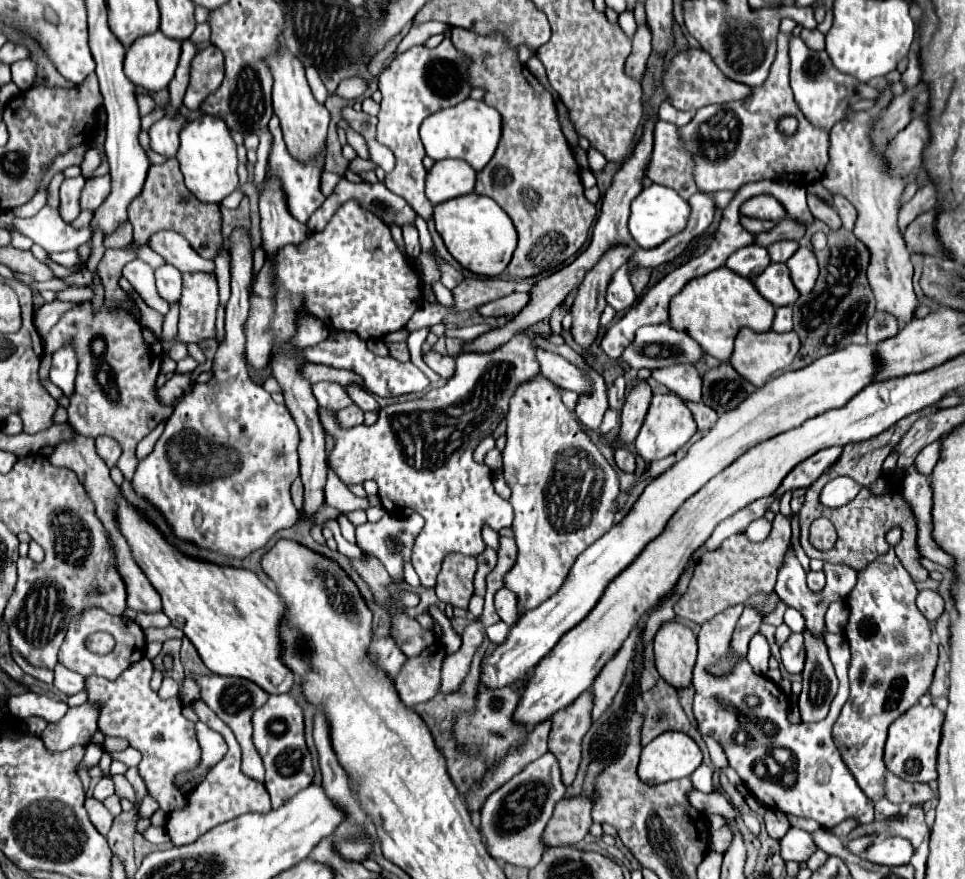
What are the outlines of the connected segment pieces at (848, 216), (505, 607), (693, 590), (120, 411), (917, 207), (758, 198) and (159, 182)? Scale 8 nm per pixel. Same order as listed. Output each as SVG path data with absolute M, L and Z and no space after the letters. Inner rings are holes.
M835 197L835 209L837 209L837 213L839 213L841 221L843 221L843 227L851 231L853 225L855 225L855 217L857 217L855 207L845 197Z
M499 589L495 595L495 609L499 617L511 627L515 621L519 621L519 601L517 595L511 593L509 589Z
M777 513L777 517L773 519L773 531L762 543L750 542L744 533L731 535L715 551L709 551L699 559L687 591L673 605L675 615L693 623L703 623L705 619L711 619L715 613L721 613L729 605L745 603L749 595L757 591L773 591L789 543L791 525L789 519L781 513Z
M83 301L61 315L57 325L43 337L43 343L47 353L55 353L67 343L73 345L79 367L75 393L67 407L69 425L83 437L107 435L115 439L122 449L116 466L125 479L131 480L139 463L133 453L137 441L173 413L173 405L163 405L157 399L155 379L163 361L161 341L127 311L113 311L107 305L93 311L93 303Z
M929 183L925 185L923 189L919 189L915 193L915 197L901 207L899 211L899 217L897 217L897 227L899 227L899 233L903 233L907 229L907 225L921 213L925 211L931 211L935 207L935 201L937 201L937 191L935 187Z
M755 195L755 197L747 199L741 205L741 213L747 217L769 219L769 221L779 221L787 215L785 207L773 195Z
M167 159L163 165L151 165L147 173L147 181L143 191L129 203L127 217L133 225L133 245L135 247L147 247L151 235L157 231L177 231L183 235L189 245L205 259L215 259L223 247L223 235L221 235L221 209L215 203L201 203L189 189L183 185L183 177L177 165L177 159Z

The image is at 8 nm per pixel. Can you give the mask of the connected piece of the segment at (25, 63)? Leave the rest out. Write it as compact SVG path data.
M23 59L23 61L17 61L11 65L11 75L13 75L13 83L25 91L33 85L33 79L35 79L35 63L31 59Z

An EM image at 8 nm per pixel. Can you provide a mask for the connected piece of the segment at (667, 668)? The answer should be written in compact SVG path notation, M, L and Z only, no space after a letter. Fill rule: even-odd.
M665 621L655 633L653 647L659 675L677 689L687 687L697 657L697 637L693 631L679 621Z

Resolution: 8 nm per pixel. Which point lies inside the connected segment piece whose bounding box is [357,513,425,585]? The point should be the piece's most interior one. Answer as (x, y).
(391, 539)

